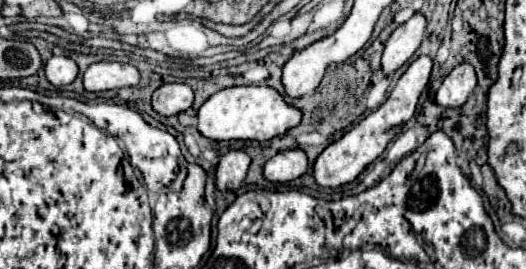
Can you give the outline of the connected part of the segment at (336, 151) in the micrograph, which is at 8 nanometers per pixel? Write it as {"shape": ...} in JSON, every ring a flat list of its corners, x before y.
{"shape":[[421,54,419,58,415,58,409,64,409,68,403,72,403,76,397,80,395,88,389,92,389,98,375,112,365,116,357,126,353,126,349,132,345,132,339,140,331,142,317,156,317,160,313,164,313,176,315,176,315,182,319,186,337,188,337,186,343,186,347,182,353,182,373,160,377,160,383,154,389,140,403,128,403,124,407,120,413,118,417,100,419,100,421,92,425,90,425,86,429,84,431,66,433,66,433,62,429,56]]}

